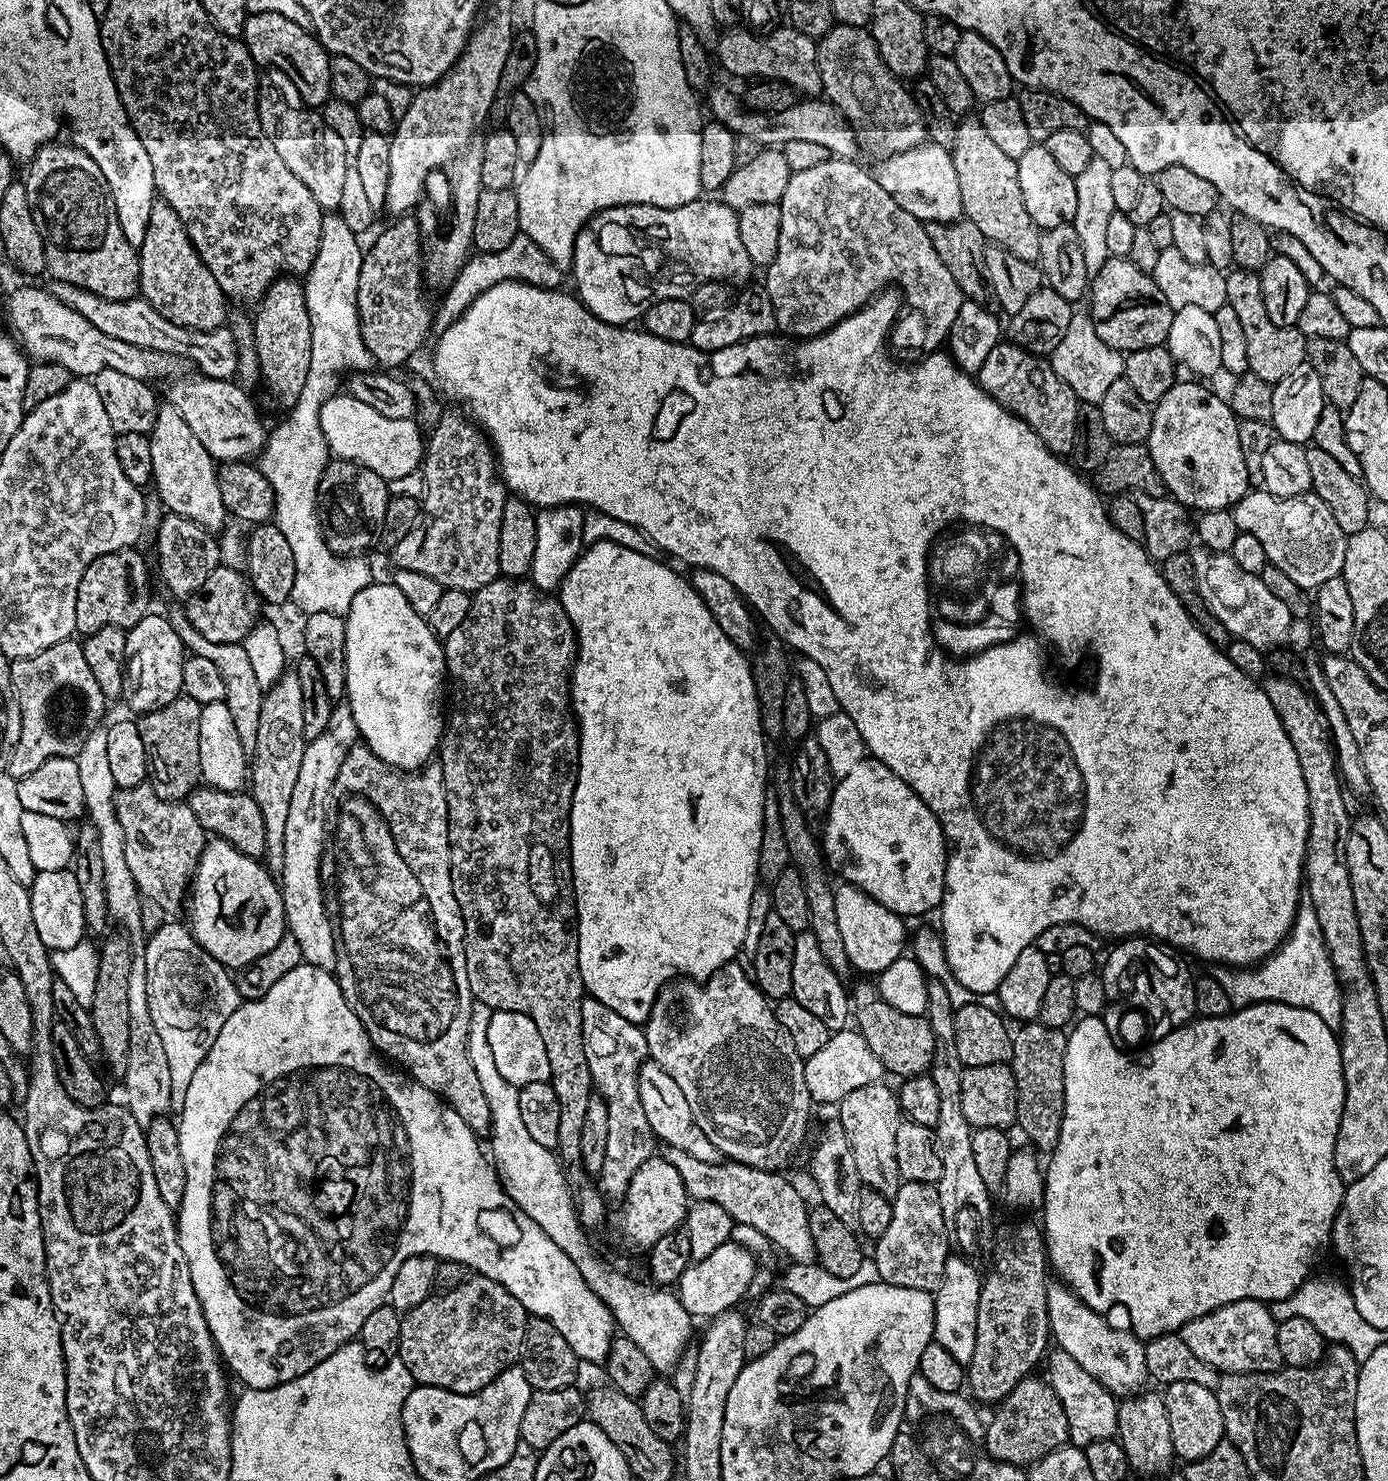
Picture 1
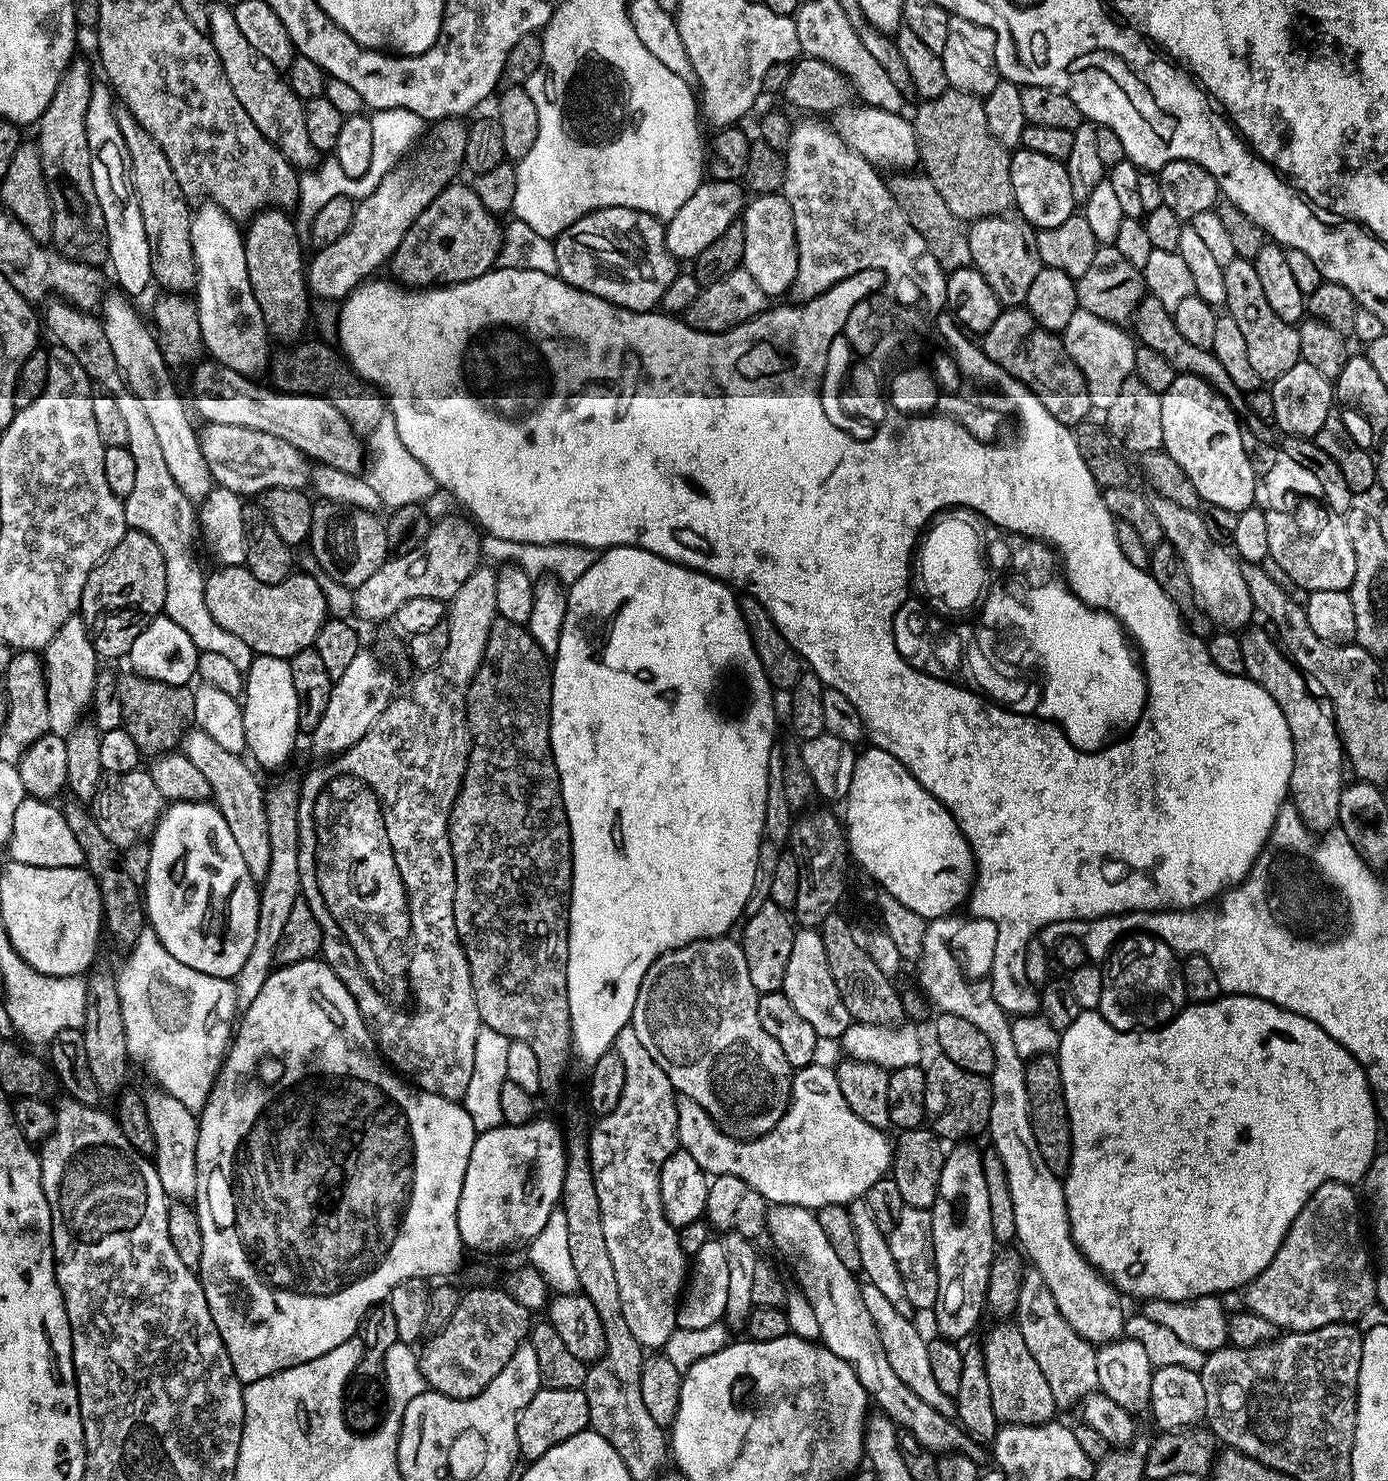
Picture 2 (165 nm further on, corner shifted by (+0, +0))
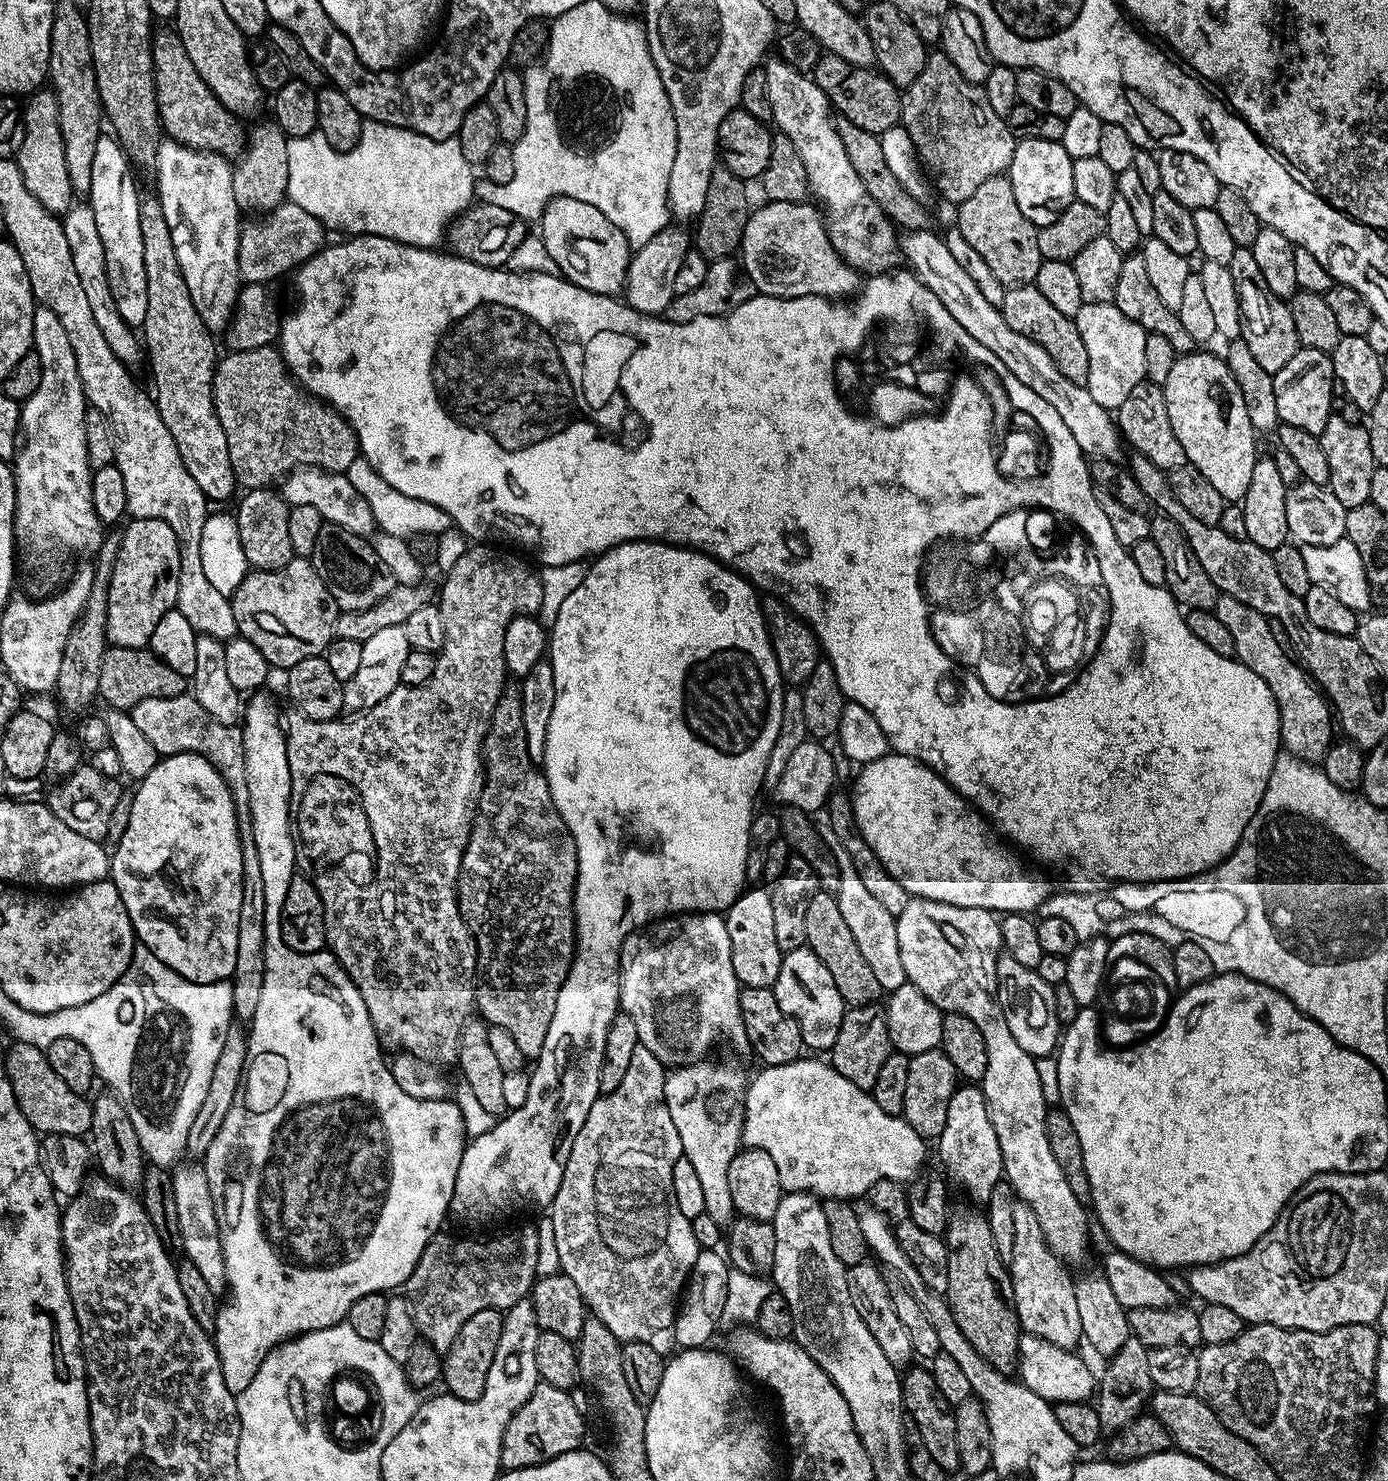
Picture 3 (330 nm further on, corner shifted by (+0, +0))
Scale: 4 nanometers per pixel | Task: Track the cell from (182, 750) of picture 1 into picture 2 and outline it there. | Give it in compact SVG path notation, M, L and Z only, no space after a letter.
M128 674L119 681L120 705L124 708L126 727L132 733L141 753L159 753L168 750L172 743L181 739L187 720L193 719L194 692L188 686L160 684L157 680L146 680L143 676Z

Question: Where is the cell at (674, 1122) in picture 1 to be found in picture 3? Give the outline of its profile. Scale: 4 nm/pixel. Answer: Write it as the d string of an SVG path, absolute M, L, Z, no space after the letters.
M801 1058L789 1064L770 1064L759 1070L761 1072L757 1074L756 1081L753 1084L751 1081L744 1093L744 1135L742 1140L747 1147L766 1150L766 1154L770 1154L770 1158L774 1158L774 1166L778 1166L780 1186L785 1193L810 1192L817 1198L851 1201L852 1196L863 1197L870 1190L870 1186L874 1186L874 1182L879 1180L910 1182L925 1167L925 1137L919 1136L900 1116L886 1114L886 1110L882 1110L882 1106L878 1106L878 1102L874 1102L871 1091L854 1086L854 1082L850 1082L850 1078L842 1078L842 1074L838 1074L838 1070L832 1067L831 1063L824 1061L823 1064L820 1060Z

